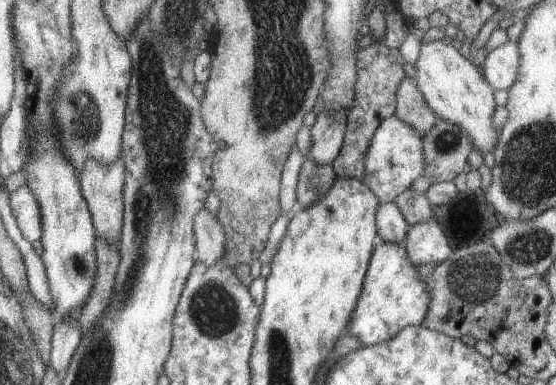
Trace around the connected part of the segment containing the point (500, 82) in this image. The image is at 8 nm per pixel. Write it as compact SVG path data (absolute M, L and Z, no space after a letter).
M506 39L503 44L486 54L482 76L494 90L506 91L516 80L520 60L516 44L517 42Z

